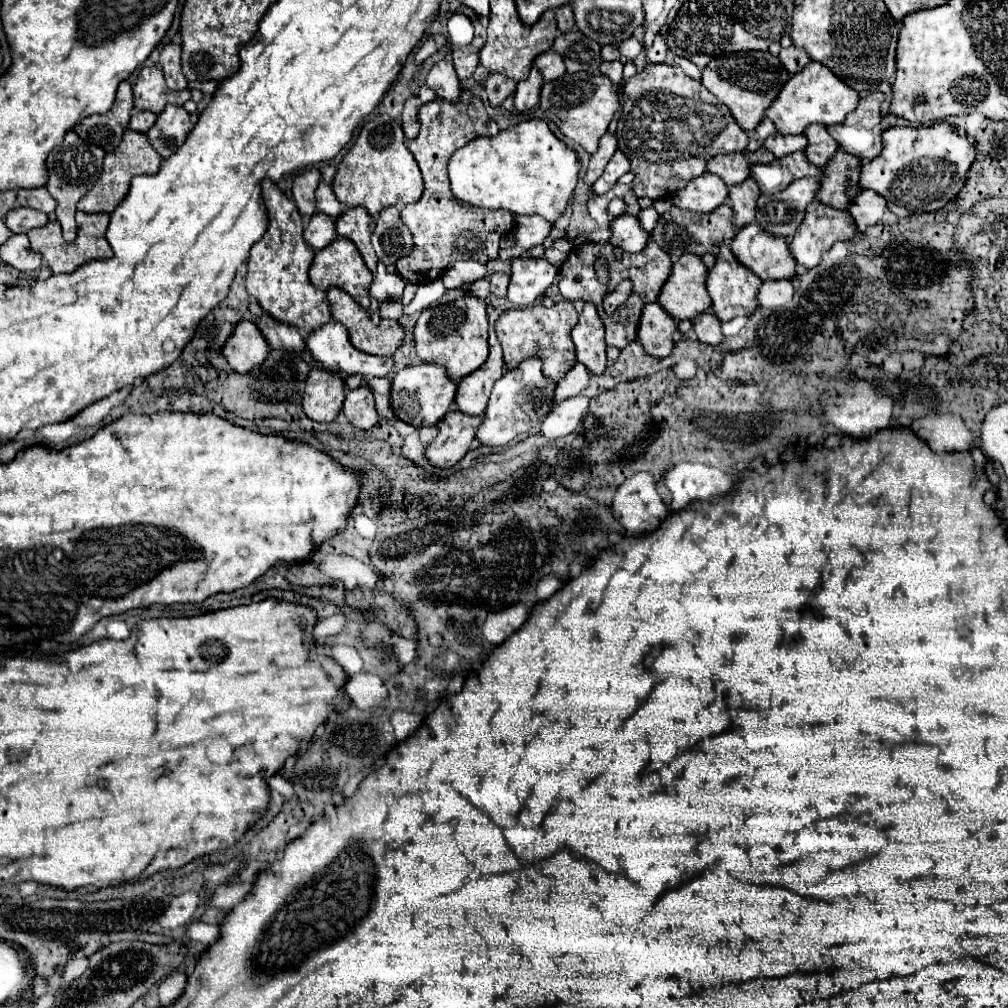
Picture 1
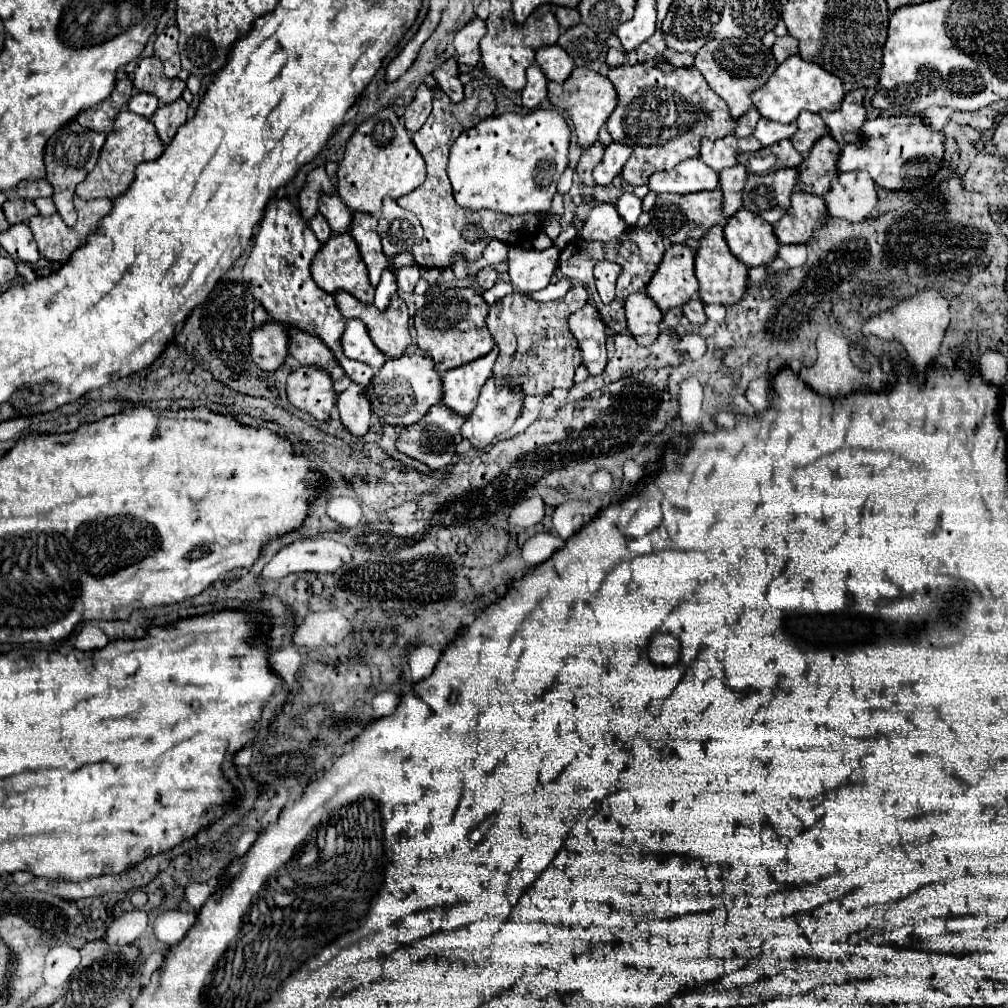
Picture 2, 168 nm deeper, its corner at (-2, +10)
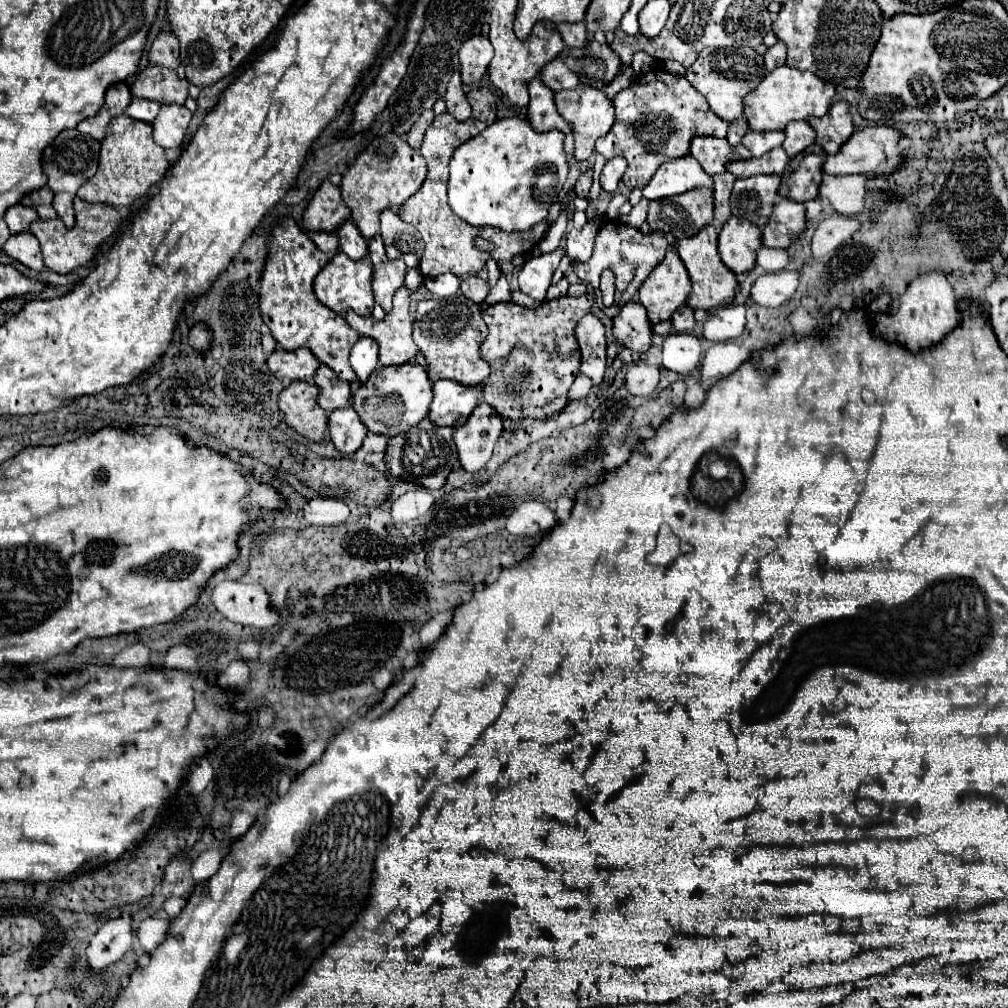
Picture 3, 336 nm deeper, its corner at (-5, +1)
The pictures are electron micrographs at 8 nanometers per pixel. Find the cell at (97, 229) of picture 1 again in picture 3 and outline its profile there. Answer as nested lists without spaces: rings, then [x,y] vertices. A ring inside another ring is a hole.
[[[79,197],[75,199],[75,213],[77,213],[77,223],[73,229],[67,229],[61,219],[51,219],[51,221],[35,221],[31,223],[29,231],[39,239],[41,251],[43,251],[43,261],[45,267],[49,267],[55,273],[71,273],[77,267],[87,265],[93,257],[97,247],[107,241],[109,237],[113,237],[113,233],[119,229],[119,221],[121,215],[117,209],[107,207],[107,205],[91,205],[81,201]]]

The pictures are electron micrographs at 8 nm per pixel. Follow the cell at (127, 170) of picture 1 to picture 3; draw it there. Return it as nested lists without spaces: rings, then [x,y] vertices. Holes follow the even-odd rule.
[[[119,115],[119,117],[113,117],[111,123],[109,123],[109,127],[107,127],[107,137],[101,143],[101,157],[99,157],[99,169],[97,169],[97,173],[93,175],[93,179],[89,179],[77,191],[77,197],[81,197],[87,203],[105,203],[105,205],[111,205],[115,209],[119,209],[119,207],[131,207],[137,199],[145,197],[149,193],[149,189],[163,179],[163,175],[167,173],[167,169],[169,169],[169,161],[165,157],[165,151],[153,141],[153,129],[151,129],[151,125],[149,123],[141,123],[137,119],[131,119],[127,115]]]

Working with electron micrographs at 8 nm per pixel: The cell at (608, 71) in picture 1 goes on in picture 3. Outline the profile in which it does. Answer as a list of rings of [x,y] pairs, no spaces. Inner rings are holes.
[[[651,69],[639,77],[633,79],[633,83],[619,91],[615,97],[613,97],[613,105],[615,105],[615,125],[611,127],[611,131],[597,139],[597,151],[605,157],[605,155],[621,155],[627,159],[627,171],[623,175],[623,183],[629,187],[629,189],[643,189],[645,183],[649,183],[649,179],[655,175],[657,167],[661,163],[667,163],[669,159],[679,159],[679,157],[685,157],[689,155],[689,143],[693,137],[697,135],[711,135],[711,137],[725,137],[727,135],[727,129],[729,129],[729,123],[725,123],[723,119],[719,119],[709,103],[705,103],[705,97],[683,77],[683,75],[673,75],[665,69]]]

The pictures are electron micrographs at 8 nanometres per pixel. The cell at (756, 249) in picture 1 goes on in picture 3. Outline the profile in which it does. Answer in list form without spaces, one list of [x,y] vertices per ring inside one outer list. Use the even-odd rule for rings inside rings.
[[[731,217],[719,233],[719,253],[733,273],[749,273],[761,247],[761,229],[747,219]]]

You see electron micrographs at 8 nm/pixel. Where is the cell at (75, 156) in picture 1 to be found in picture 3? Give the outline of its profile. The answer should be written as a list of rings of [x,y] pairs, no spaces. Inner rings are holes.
[[[65,129],[61,131],[55,141],[43,151],[43,171],[49,177],[49,187],[55,193],[53,199],[53,209],[57,211],[57,217],[65,223],[65,227],[75,225],[75,215],[73,215],[73,199],[77,195],[77,189],[95,175],[97,165],[99,165],[99,147],[101,143],[95,141],[89,135],[79,133],[77,129]]]

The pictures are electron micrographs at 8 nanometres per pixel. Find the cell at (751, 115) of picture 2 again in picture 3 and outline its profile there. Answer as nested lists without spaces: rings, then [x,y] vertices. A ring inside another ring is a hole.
[[[743,117],[743,119],[735,119],[735,121],[731,121],[731,123],[729,123],[727,141],[729,141],[731,145],[739,145],[747,131],[749,131],[749,125],[745,123],[745,117]]]

